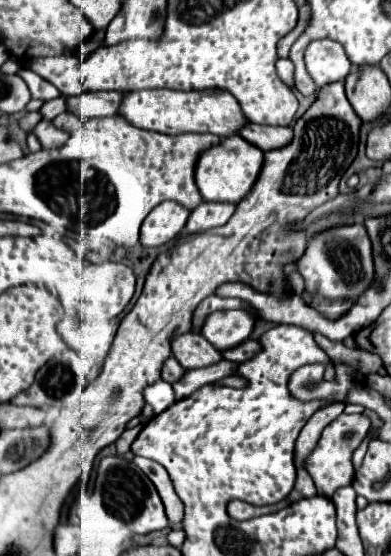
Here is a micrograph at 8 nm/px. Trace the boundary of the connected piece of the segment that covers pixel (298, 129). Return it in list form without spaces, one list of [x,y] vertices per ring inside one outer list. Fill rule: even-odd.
[[[343,81],[335,85],[327,85],[317,89],[315,101],[311,107],[299,117],[293,125],[293,141],[285,145],[283,149],[273,149],[265,153],[263,169],[259,173],[259,181],[255,181],[255,189],[247,193],[247,197],[237,205],[237,211],[227,221],[227,225],[219,229],[209,229],[207,233],[193,233],[193,235],[181,235],[175,245],[153,261],[151,271],[145,279],[145,287],[141,297],[137,299],[135,307],[123,317],[117,335],[113,339],[113,345],[107,353],[105,365],[101,375],[83,389],[81,397],[81,427],[85,429],[85,441],[83,449],[87,449],[87,459],[93,459],[103,447],[109,443],[115,443],[119,435],[125,431],[125,425],[139,415],[143,409],[143,389],[161,379],[161,365],[171,355],[171,337],[191,331],[191,319],[197,305],[215,293],[215,289],[223,283],[245,283],[253,287],[259,293],[271,293],[279,299],[287,299],[293,289],[283,273],[283,267],[287,263],[297,261],[305,251],[305,233],[303,229],[293,229],[295,223],[301,223],[315,207],[323,205],[325,201],[337,197],[337,185],[341,179],[341,173],[357,155],[359,145],[359,127],[361,121],[357,113],[351,109],[351,103],[345,97]]]

